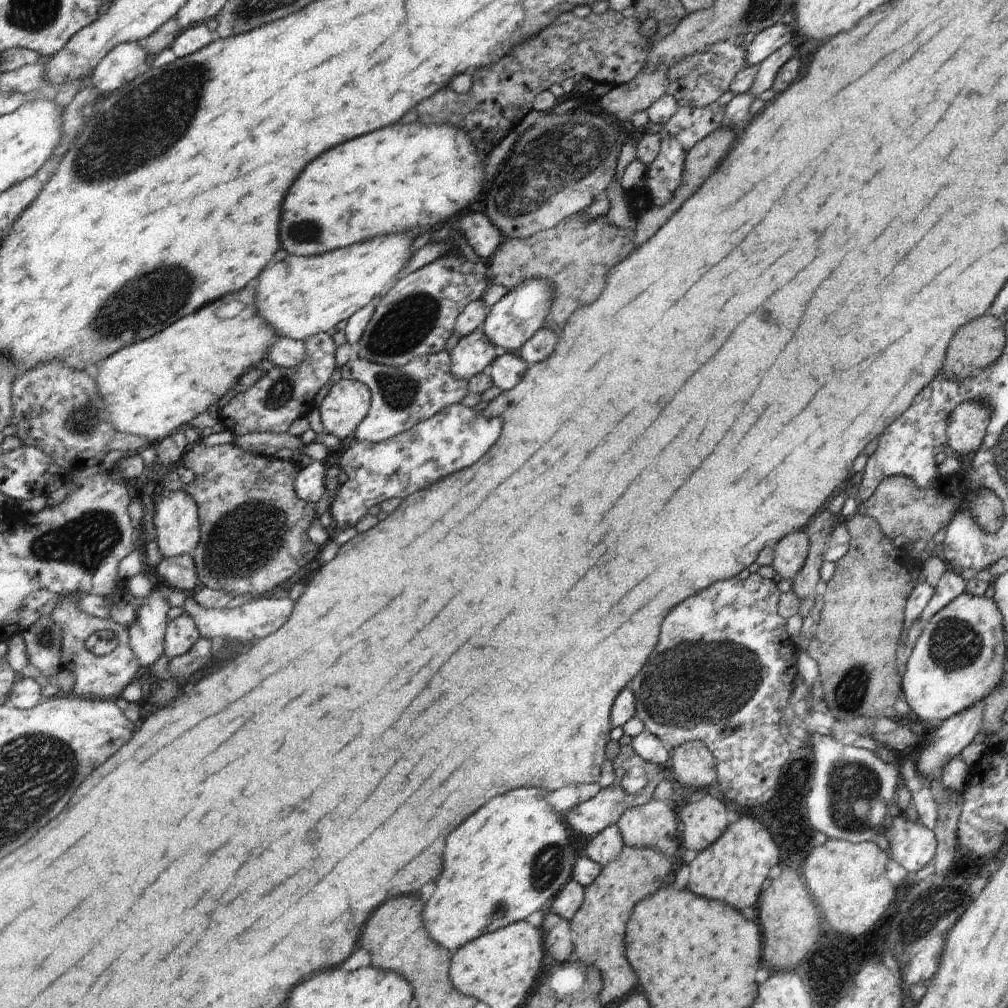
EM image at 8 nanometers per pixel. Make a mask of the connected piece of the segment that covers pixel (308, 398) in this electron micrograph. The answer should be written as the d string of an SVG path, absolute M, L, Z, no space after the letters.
M319 333L303 340L308 356L299 366L294 367L273 367L267 374L261 377L251 388L242 394L235 395L225 406L219 407L220 422L226 430L235 436L248 435L249 433L287 433L291 424L297 418L306 417L323 396L325 390L331 385L330 381L335 368L340 367L335 360L337 344L331 338L331 333Z

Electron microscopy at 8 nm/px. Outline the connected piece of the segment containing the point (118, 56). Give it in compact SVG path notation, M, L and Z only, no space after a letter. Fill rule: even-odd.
M123 43L107 54L94 70L91 78L93 86L98 88L99 96L101 97L111 94L111 92L117 92L119 88L123 88L123 86L130 83L131 80L135 80L145 68L147 54L148 52L141 46L141 43Z

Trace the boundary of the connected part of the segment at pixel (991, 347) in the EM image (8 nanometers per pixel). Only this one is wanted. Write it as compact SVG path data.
M985 312L983 316L963 324L955 336L951 336L951 342L945 352L943 370L940 370L944 377L949 380L973 378L974 374L982 368L988 367L994 360L999 358L1004 347L1004 330L1001 318L991 316Z

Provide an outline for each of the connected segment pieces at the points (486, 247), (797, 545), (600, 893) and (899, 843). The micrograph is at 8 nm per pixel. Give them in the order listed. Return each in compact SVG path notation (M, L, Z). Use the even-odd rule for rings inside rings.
M469 213L462 218L460 225L467 242L481 258L494 256L504 239L500 228L482 213Z
M804 529L788 532L773 544L771 566L783 580L793 580L803 566L808 553L808 538Z
M625 845L618 859L602 868L597 881L586 887L586 899L574 919L572 939L577 960L597 967L602 972L604 984L600 994L603 1006L623 1002L637 986L637 976L625 954L625 932L633 908L643 898L657 894L659 888L667 888L667 878L673 876L677 861L657 849L640 849Z
M899 814L888 818L882 833L889 847L889 858L906 872L914 874L933 858L936 845L934 834L919 821Z

